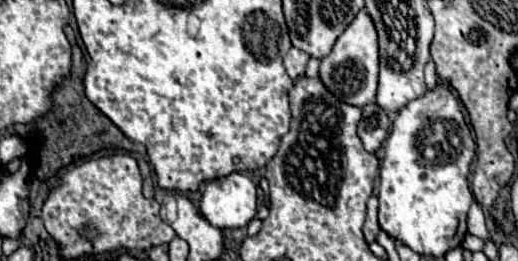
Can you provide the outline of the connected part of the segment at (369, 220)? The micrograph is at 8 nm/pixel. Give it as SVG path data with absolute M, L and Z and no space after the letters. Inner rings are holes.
M371 196L369 202L367 202L367 218L365 218L365 226L363 226L365 240L367 240L369 244L375 242L377 232L379 232L379 224L377 224L377 198Z

